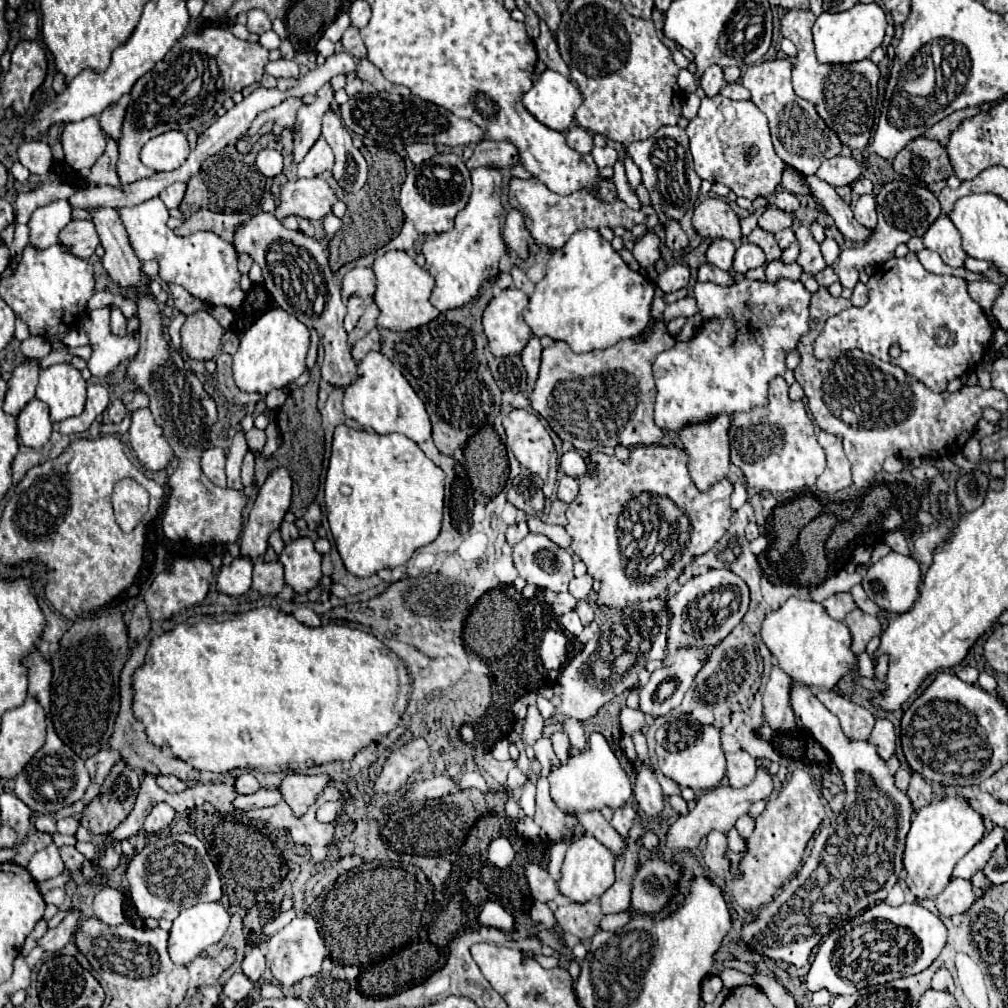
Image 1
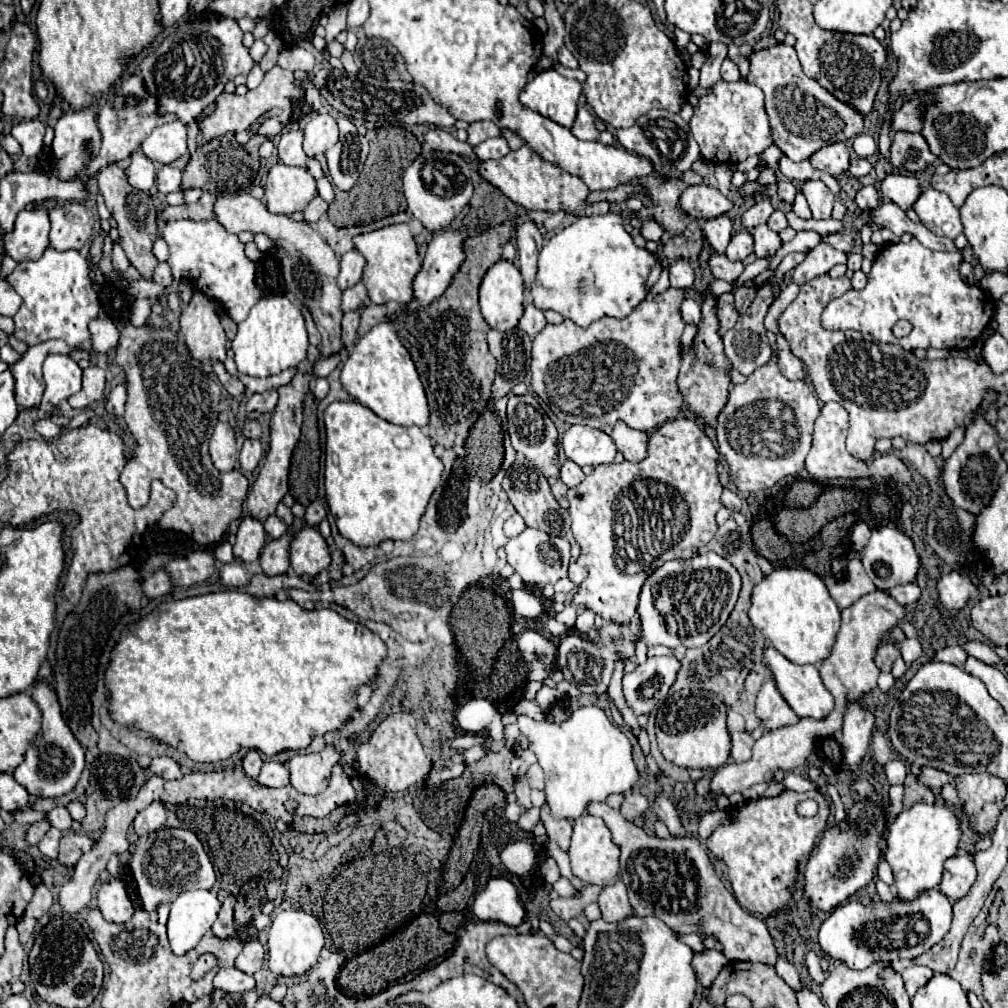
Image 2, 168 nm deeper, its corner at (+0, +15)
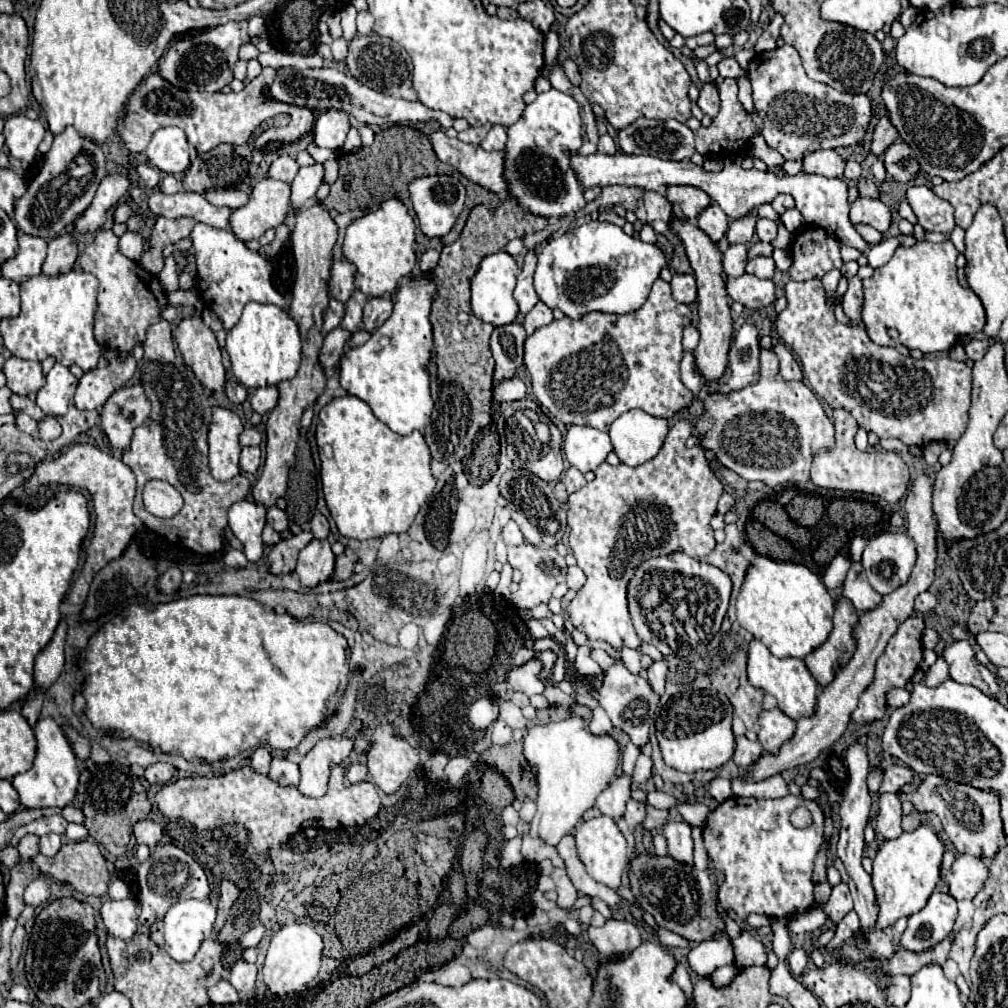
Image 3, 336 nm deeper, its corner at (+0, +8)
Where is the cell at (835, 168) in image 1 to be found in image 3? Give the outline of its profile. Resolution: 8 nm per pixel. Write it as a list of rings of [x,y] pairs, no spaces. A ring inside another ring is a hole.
[[[834,149],[812,151],[802,159],[802,171],[824,177],[842,177],[844,159]]]

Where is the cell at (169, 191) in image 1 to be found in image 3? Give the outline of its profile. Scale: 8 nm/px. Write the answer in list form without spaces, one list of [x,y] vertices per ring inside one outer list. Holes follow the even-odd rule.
[[[164,175],[158,187],[160,187],[160,191],[162,191],[162,193],[168,193],[168,195],[172,195],[172,193],[178,193],[178,191],[182,189],[180,181],[178,181],[174,175]]]

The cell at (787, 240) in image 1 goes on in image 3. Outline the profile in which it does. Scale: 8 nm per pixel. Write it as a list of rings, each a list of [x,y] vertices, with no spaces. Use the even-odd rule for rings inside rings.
[[[758,219],[756,221],[756,235],[760,241],[774,241],[776,239],[776,221],[772,219]]]

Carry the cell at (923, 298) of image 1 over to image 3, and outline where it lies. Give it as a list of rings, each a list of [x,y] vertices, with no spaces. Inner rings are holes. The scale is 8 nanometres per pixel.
[[[920,241],[912,247],[898,247],[884,267],[874,269],[874,275],[862,281],[862,323],[876,345],[896,347],[896,343],[902,343],[908,349],[936,353],[948,351],[962,337],[974,337],[982,331],[986,323],[982,301],[972,289],[958,283],[956,255],[958,251],[950,241]],[[888,327],[898,329],[900,337],[896,341],[886,333]]]

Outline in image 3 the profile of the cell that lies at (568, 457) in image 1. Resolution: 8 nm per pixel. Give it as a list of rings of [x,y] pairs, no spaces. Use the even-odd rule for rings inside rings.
[[[572,425],[564,437],[564,453],[572,467],[582,473],[596,471],[612,451],[608,433],[596,431],[594,427]]]

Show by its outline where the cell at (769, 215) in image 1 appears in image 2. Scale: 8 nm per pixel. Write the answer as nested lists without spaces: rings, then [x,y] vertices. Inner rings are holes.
[[[762,198],[760,202],[752,204],[752,206],[744,212],[744,216],[742,216],[742,226],[744,226],[746,230],[752,230],[756,224],[768,222],[768,216],[770,216],[772,212],[774,212],[774,208],[772,208],[770,200],[768,200],[768,198]]]

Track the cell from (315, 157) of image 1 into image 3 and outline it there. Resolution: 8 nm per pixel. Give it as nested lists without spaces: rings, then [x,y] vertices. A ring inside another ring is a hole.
[[[328,109],[324,111],[314,125],[314,141],[318,147],[338,149],[344,145],[346,133],[350,129],[350,119],[344,115],[344,111]]]

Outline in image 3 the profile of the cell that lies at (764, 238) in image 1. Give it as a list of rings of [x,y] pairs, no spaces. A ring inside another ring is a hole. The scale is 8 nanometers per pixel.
[[[756,257],[756,259],[748,261],[746,273],[756,275],[758,279],[772,279],[774,269],[776,269],[776,265],[774,265],[772,257]]]

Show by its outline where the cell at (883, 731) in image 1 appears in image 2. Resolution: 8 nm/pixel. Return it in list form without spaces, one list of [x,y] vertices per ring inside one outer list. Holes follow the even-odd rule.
[[[880,728],[872,730],[872,752],[874,752],[874,760],[884,766],[890,758],[892,758],[892,750],[890,750],[890,740],[880,732]]]

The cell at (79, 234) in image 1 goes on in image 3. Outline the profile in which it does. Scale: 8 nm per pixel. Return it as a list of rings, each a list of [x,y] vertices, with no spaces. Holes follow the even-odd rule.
[[[58,235],[48,243],[48,255],[42,263],[44,275],[62,275],[64,271],[70,271],[76,263],[76,241],[72,235]]]

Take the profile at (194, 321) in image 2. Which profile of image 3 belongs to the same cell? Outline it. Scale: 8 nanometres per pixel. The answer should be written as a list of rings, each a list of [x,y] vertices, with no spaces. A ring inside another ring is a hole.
[[[200,317],[184,319],[174,331],[174,341],[184,357],[184,363],[194,371],[196,379],[208,391],[222,391],[226,371],[216,335],[202,323]]]

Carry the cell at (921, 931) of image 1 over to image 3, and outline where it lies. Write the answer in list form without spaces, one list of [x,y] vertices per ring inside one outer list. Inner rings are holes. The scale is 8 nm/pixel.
[[[934,891],[926,907],[910,915],[908,927],[900,939],[902,947],[910,951],[932,949],[952,933],[956,913],[956,899],[952,899],[948,893]]]

